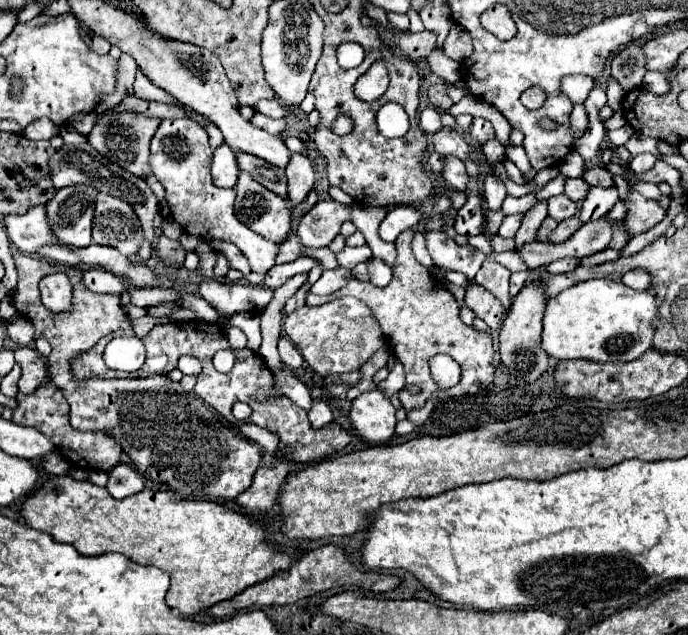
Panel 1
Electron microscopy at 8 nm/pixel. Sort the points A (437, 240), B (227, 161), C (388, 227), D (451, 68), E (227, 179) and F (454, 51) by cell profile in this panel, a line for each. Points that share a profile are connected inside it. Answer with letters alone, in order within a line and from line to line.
A
B E
C
D
F

